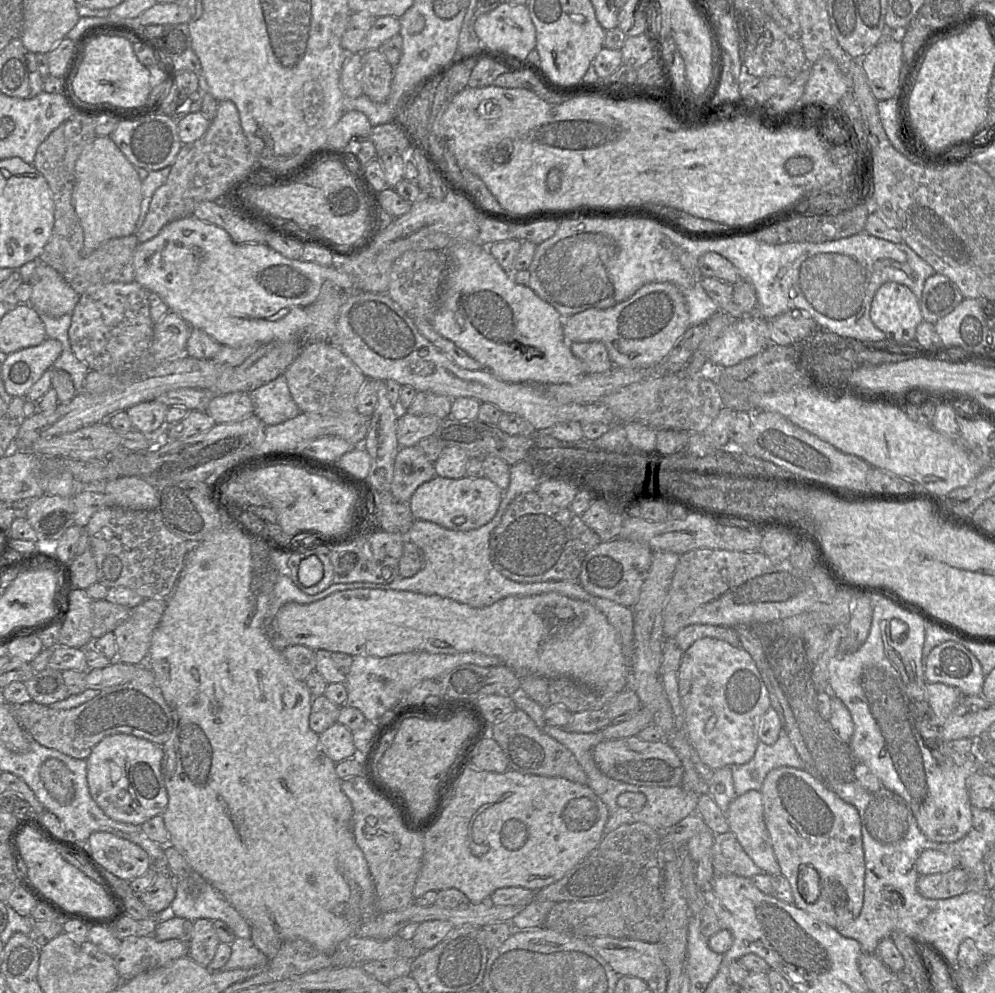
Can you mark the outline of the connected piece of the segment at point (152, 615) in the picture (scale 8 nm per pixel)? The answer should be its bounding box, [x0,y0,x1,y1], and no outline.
[113,599,167,665]

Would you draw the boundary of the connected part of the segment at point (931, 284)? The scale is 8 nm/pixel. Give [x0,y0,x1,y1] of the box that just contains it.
[919,273,964,324]

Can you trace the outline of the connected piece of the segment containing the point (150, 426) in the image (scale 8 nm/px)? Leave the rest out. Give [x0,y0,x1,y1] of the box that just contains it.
[126,401,168,433]

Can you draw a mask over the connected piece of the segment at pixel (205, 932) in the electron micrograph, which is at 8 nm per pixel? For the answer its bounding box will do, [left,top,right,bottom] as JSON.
[188,918,220,967]

